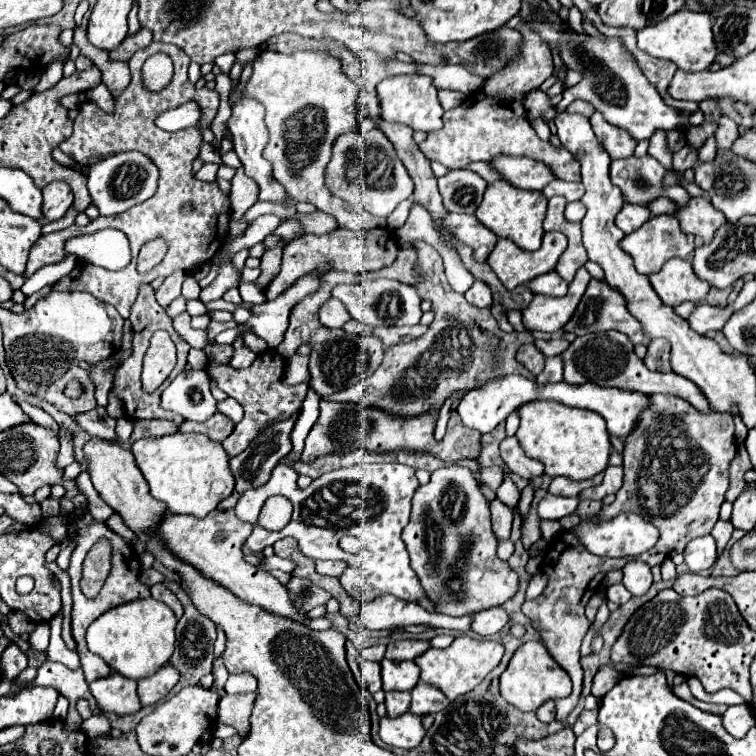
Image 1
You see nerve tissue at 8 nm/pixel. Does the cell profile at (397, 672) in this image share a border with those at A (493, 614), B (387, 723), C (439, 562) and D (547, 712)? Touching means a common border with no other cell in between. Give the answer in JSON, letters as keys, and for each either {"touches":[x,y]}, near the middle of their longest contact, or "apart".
{"A":"apart","B":"apart","C":"apart","D":"apart"}

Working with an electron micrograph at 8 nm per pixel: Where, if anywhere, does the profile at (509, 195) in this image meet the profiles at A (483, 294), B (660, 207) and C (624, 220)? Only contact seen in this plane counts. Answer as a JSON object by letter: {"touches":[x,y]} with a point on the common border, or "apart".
{"A":"apart","B":"apart","C":"apart"}

